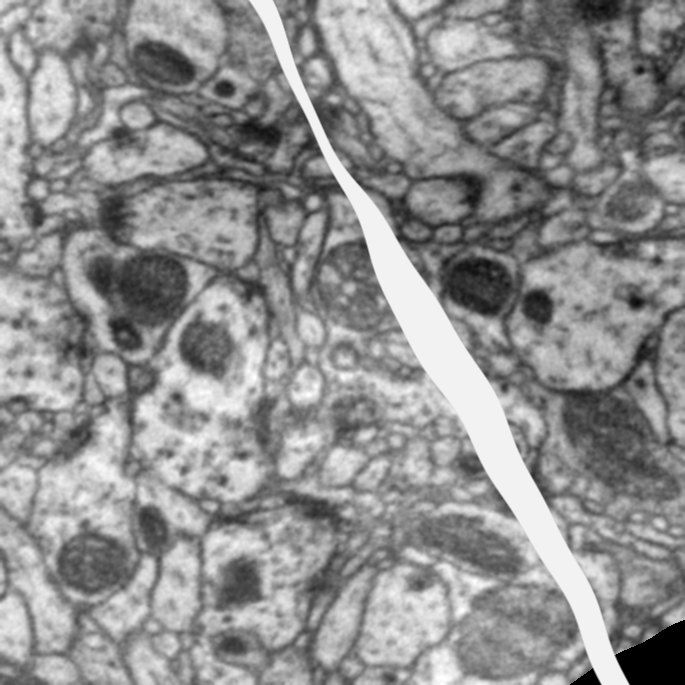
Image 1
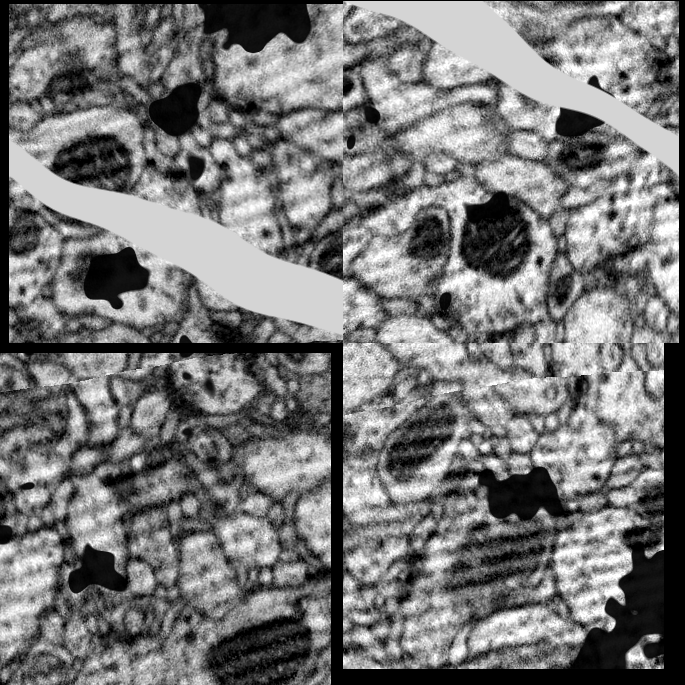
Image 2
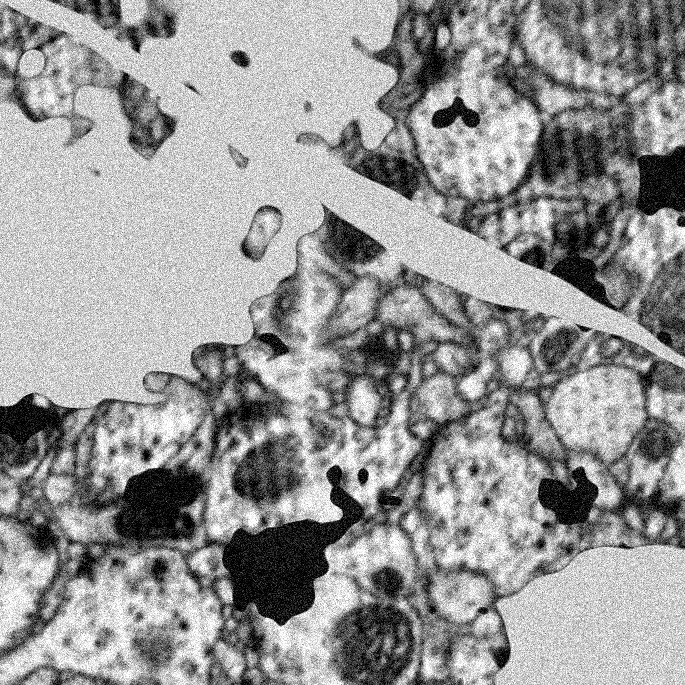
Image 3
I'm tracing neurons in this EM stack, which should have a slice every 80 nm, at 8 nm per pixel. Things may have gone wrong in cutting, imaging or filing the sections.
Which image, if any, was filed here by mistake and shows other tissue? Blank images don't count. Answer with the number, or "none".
none

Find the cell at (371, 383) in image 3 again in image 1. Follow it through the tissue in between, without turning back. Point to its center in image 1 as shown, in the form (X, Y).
(305, 388)

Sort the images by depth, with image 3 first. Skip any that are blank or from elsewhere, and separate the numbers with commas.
3, 1, 2

